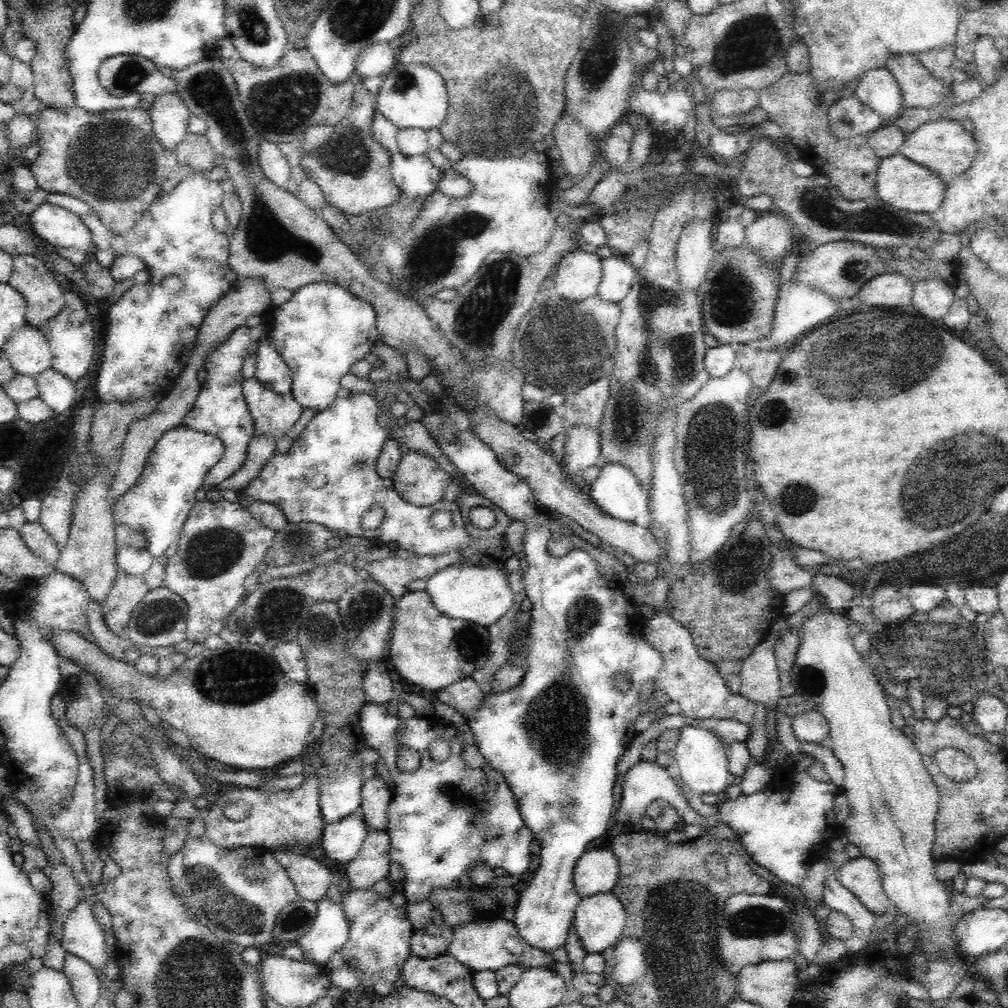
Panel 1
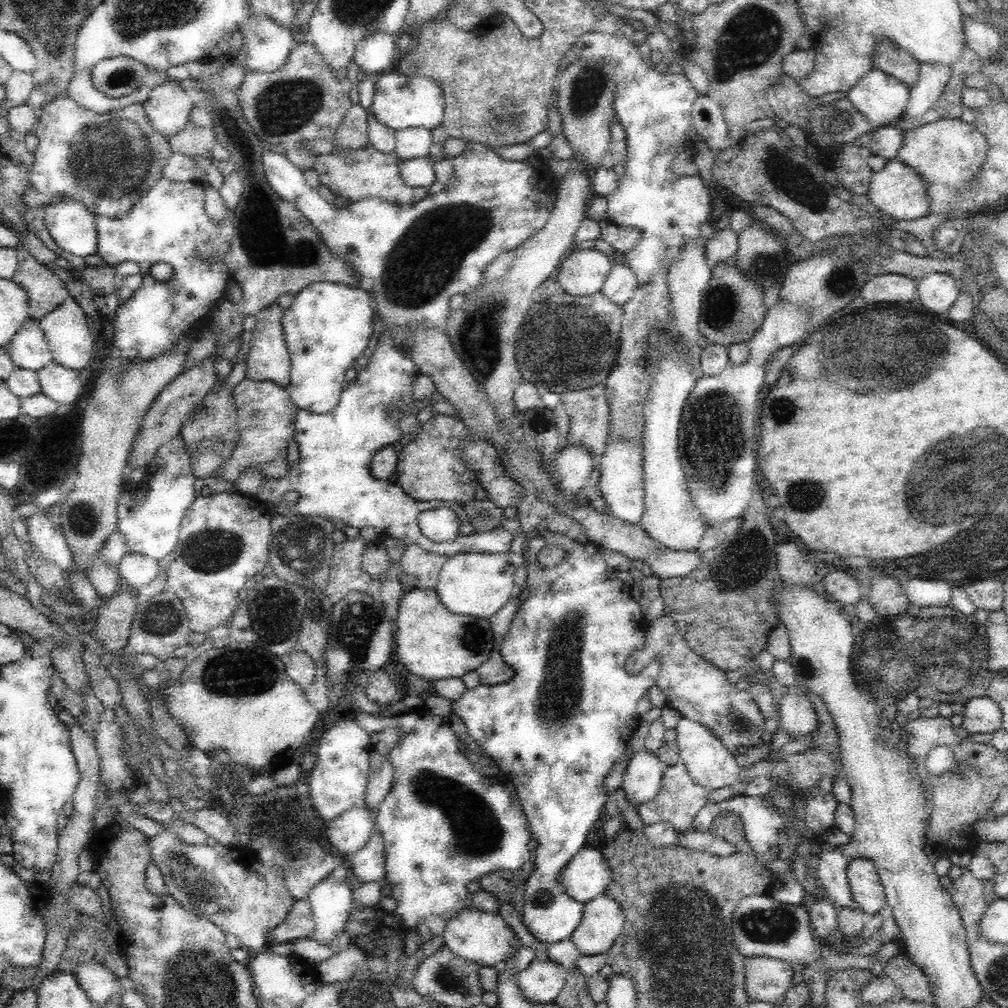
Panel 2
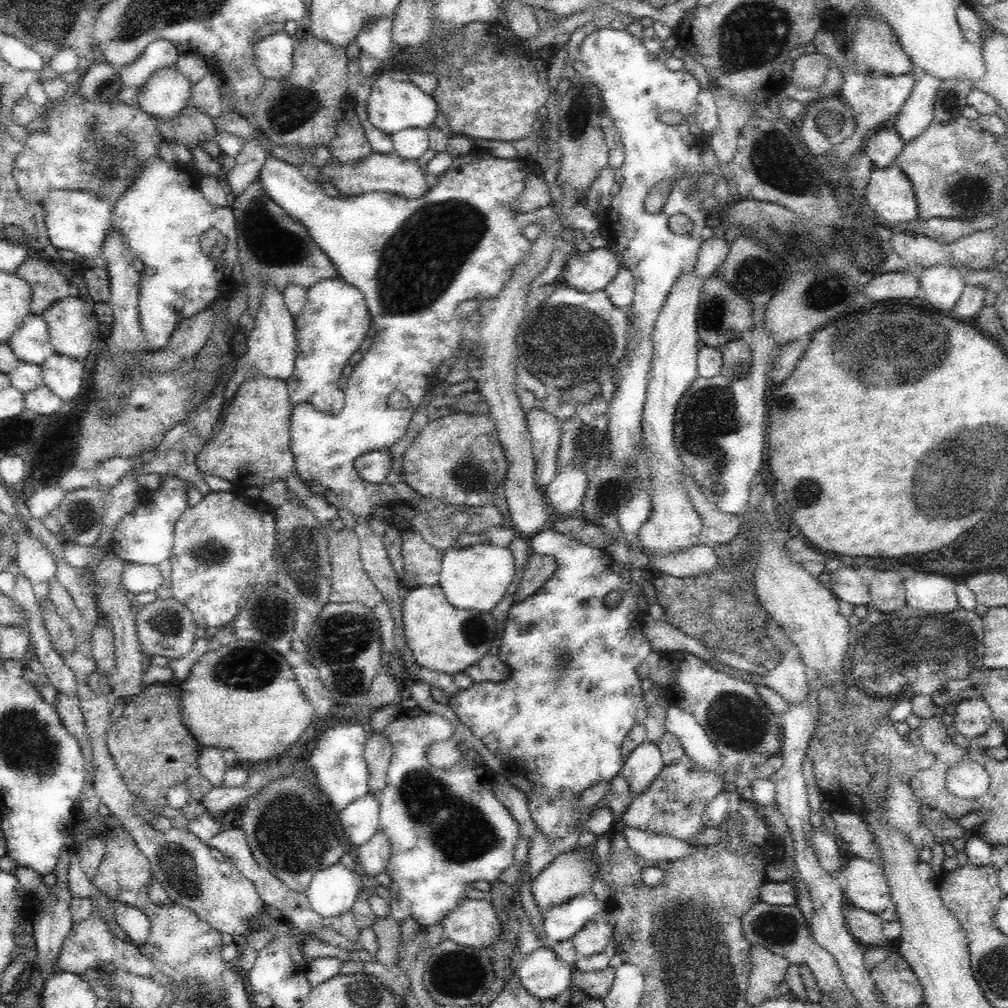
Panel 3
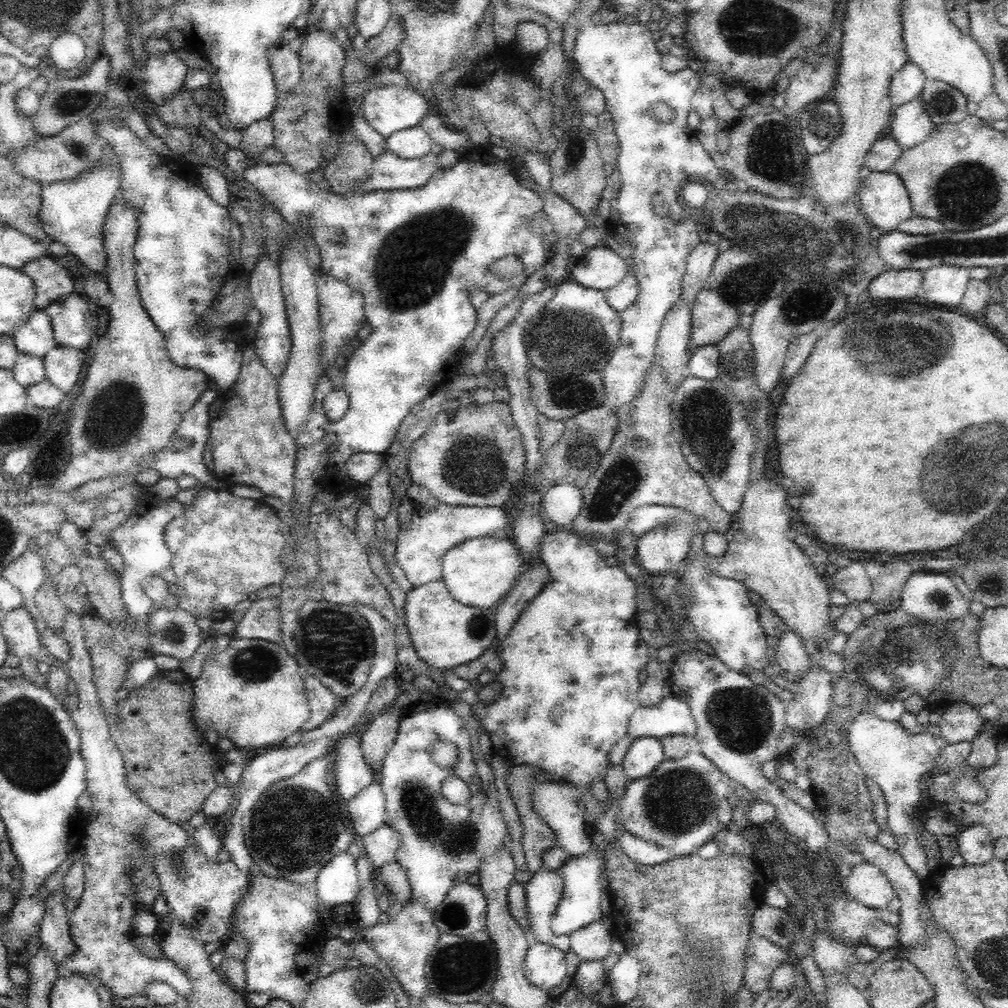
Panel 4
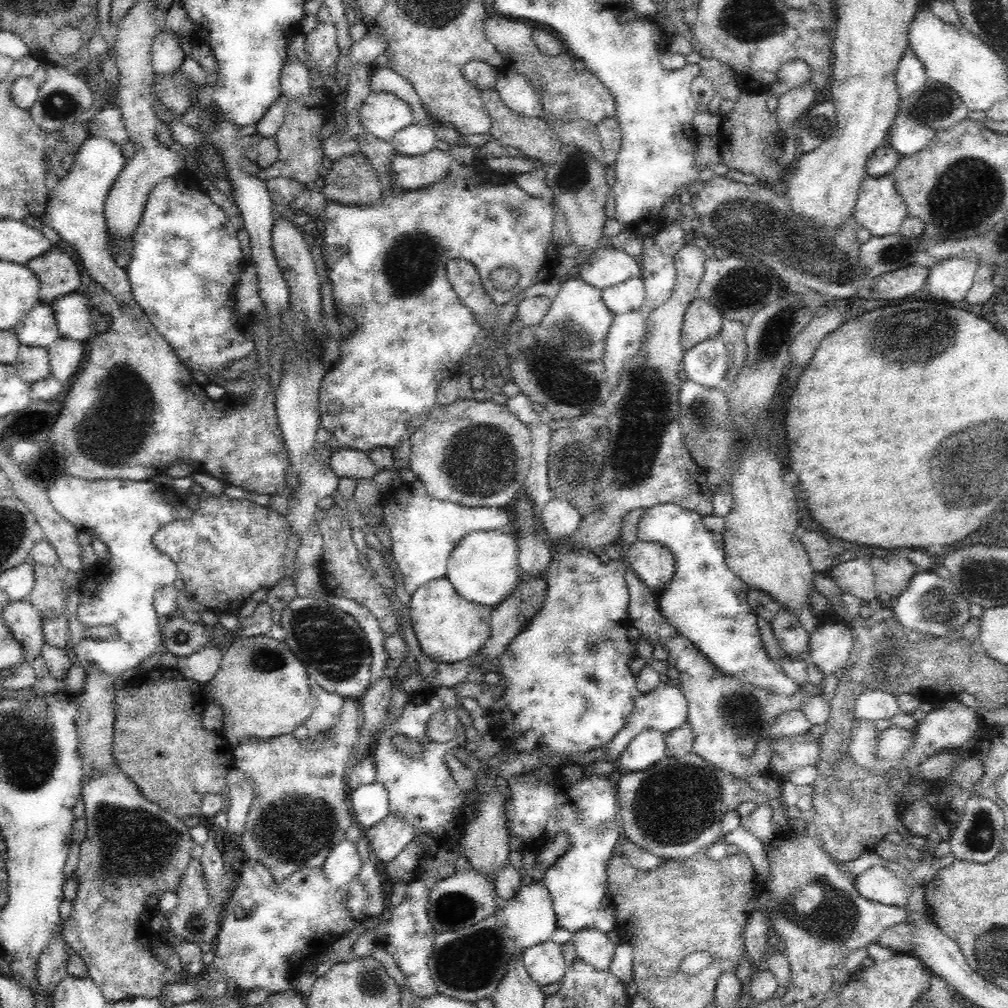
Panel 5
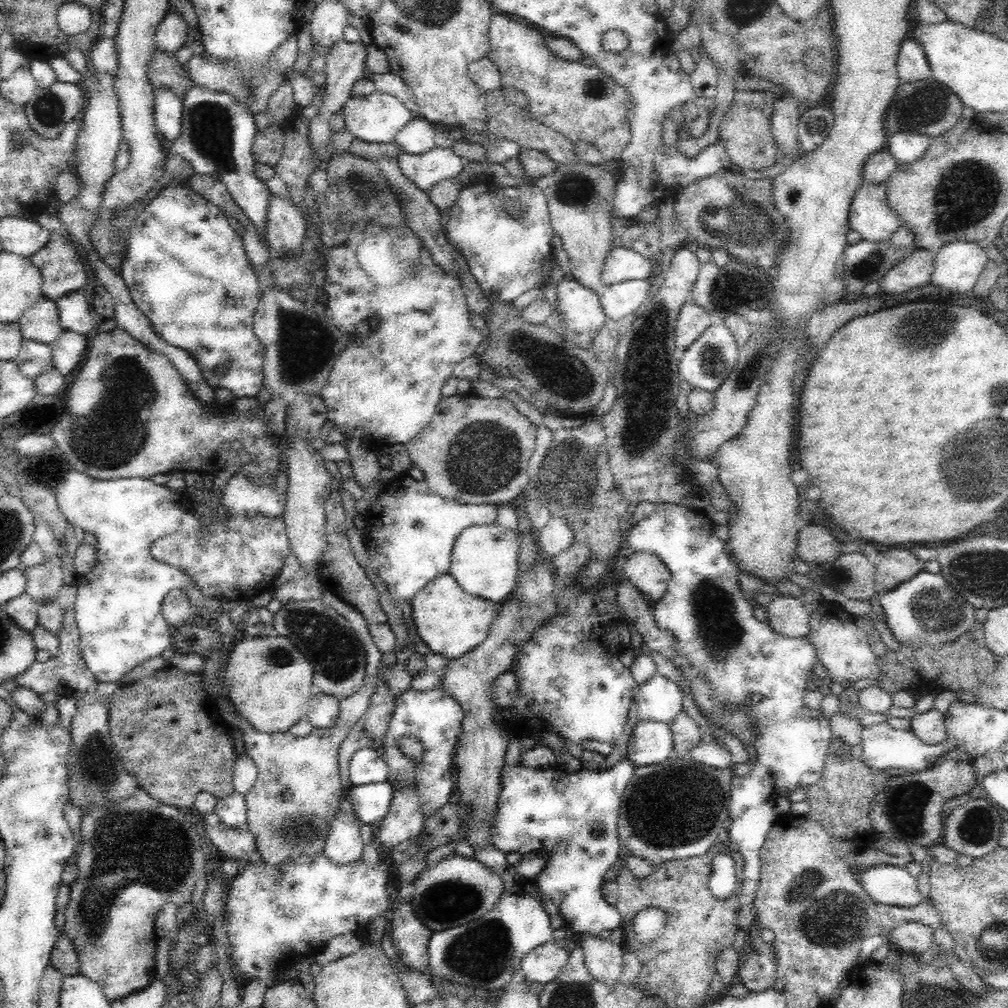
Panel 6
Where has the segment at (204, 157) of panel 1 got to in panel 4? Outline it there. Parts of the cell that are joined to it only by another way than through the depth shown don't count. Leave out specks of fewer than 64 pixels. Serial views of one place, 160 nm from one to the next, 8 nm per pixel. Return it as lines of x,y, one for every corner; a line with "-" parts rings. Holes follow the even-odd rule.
186,85
179,88
171,99
156,104
155,109
156,115
167,126
186,129
193,126
198,127
202,123
199,105
192,100
192,93
186,88

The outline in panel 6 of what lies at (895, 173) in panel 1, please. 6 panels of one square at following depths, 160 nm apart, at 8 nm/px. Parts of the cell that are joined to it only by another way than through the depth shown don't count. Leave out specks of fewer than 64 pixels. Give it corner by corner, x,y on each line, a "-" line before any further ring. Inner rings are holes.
863,182
856,191
849,212
852,230
866,240
888,240
902,224
899,214
887,203
885,182

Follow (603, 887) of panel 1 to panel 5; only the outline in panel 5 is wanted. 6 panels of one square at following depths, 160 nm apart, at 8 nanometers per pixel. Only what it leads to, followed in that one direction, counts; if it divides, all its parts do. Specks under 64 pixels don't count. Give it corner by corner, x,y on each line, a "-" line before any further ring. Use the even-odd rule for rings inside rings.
533,881
522,885
520,892
492,916
460,929
460,932
443,931
436,937
428,967
437,992
470,1003
492,997
513,956
520,955
534,944
551,941
556,928
555,910
547,886

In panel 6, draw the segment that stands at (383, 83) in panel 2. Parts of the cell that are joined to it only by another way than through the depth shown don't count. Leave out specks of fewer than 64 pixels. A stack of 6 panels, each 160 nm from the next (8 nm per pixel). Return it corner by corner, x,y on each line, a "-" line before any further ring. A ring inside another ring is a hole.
376,90
364,97
350,97
343,110
346,129
366,143
394,143
396,133
416,117
396,96

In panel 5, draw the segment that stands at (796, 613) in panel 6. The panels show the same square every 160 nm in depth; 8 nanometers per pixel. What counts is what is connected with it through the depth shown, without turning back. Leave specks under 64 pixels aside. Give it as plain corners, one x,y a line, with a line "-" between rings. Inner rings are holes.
783,609
772,619
771,626
780,648
785,652
784,658
804,660
808,656
811,635
802,627
798,616

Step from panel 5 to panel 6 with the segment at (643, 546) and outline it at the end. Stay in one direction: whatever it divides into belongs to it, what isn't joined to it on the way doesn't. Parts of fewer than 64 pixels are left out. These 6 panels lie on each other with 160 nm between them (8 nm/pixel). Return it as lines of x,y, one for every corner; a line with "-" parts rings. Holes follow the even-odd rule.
633,552
623,565
626,576
638,591
655,604
666,593
671,574
653,552

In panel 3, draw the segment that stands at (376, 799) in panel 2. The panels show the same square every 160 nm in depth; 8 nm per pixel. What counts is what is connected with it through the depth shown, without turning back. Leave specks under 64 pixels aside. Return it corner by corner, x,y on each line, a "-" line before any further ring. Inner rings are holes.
370,731
363,753
369,772
369,792
378,795
387,785
387,772
393,755
392,744
383,731

